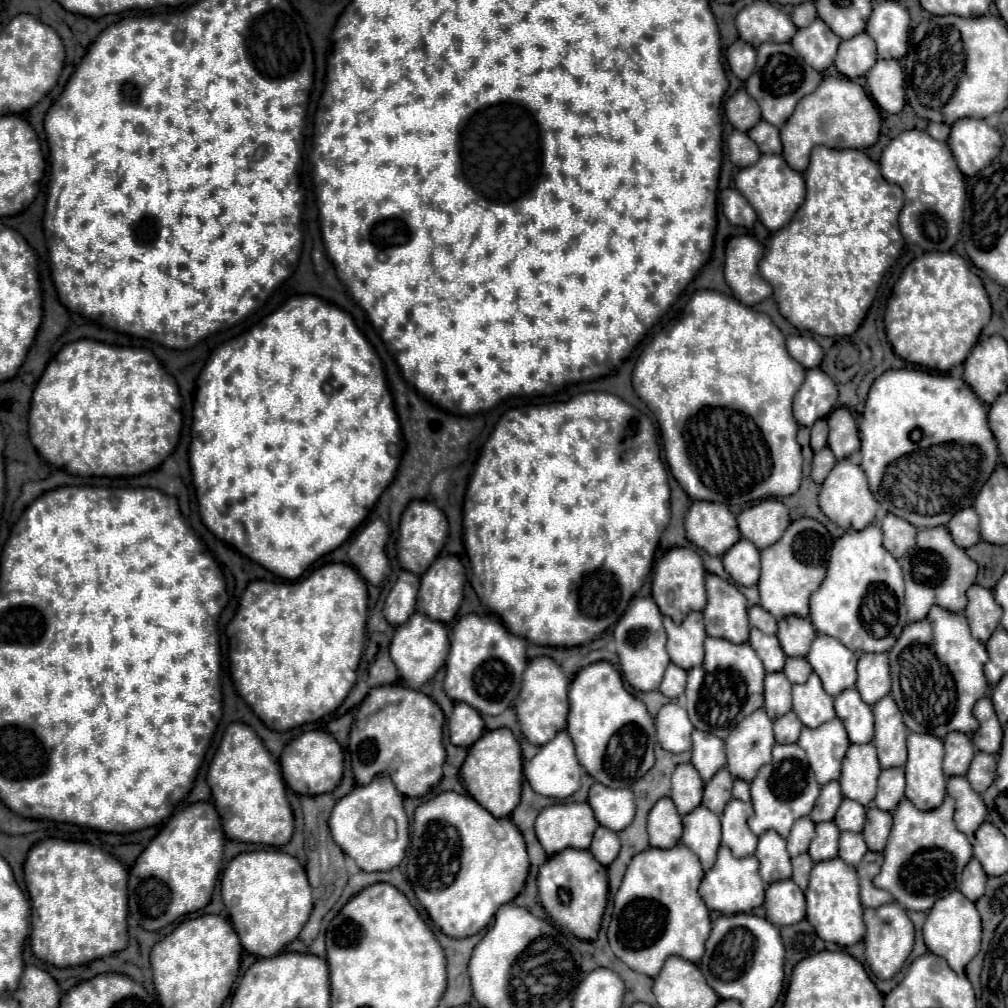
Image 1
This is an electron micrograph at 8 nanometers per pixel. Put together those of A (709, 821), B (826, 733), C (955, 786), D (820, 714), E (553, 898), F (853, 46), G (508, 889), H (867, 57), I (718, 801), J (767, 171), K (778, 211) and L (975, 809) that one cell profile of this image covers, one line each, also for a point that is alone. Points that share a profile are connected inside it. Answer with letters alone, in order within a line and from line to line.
A
B
C L
D
E
F H
G
I
J K

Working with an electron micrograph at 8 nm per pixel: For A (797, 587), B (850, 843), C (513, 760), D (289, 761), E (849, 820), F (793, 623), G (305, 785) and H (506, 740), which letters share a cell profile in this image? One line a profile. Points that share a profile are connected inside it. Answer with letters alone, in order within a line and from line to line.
A
B
C H
D G
E
F

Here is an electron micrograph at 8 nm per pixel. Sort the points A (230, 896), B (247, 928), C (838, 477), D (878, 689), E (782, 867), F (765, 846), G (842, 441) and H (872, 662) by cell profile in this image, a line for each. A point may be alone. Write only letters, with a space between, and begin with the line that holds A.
A B
C
D H
E F
G

